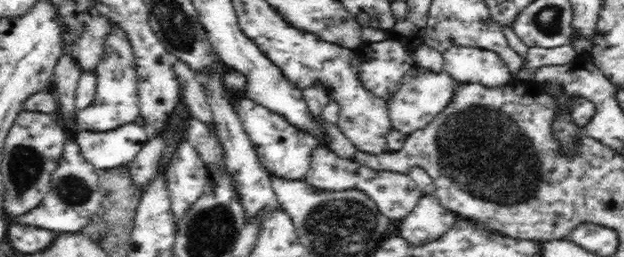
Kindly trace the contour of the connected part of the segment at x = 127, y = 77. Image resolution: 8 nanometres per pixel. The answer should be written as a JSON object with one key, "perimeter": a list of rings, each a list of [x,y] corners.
{"perimeter":[[[112,21],[109,23],[109,34],[106,34],[104,47],[102,59],[95,69],[98,89],[94,102],[86,109],[76,112],[76,121],[82,130],[110,131],[132,122],[137,123],[139,119],[138,76],[134,52],[126,32]]]}

